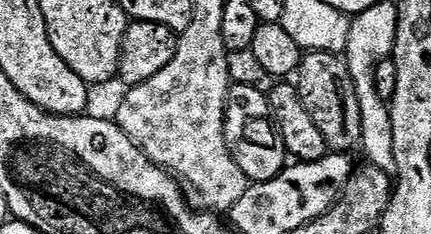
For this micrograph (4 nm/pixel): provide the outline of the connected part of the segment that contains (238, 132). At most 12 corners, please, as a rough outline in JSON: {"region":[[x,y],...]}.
{"region":[[232,85],[224,138],[249,182],[286,154],[265,90]]}

